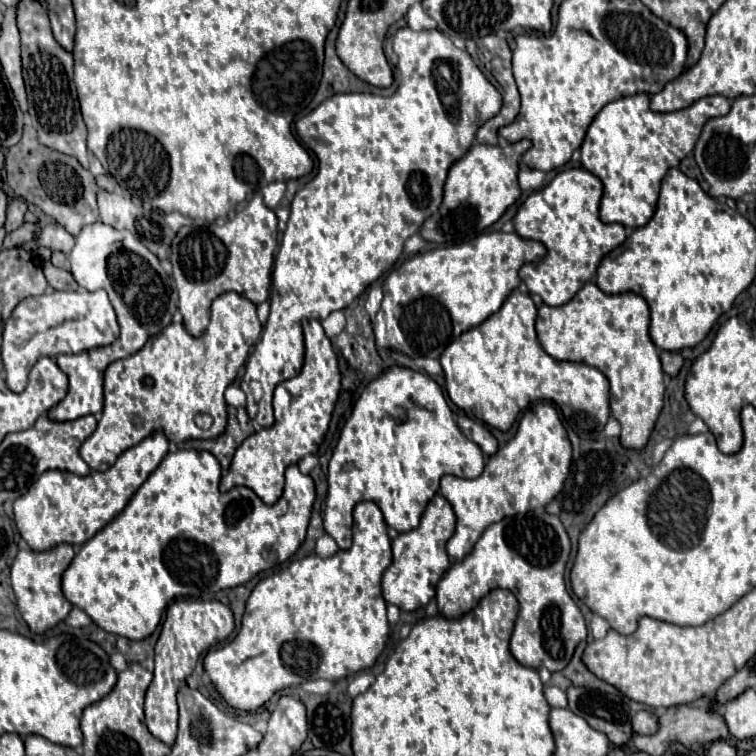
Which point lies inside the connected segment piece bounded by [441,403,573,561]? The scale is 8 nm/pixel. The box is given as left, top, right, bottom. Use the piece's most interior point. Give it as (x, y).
(527, 473)

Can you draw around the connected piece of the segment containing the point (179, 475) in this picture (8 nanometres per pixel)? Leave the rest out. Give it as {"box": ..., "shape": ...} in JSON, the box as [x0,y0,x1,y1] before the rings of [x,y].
{"box":[63,449,315,639],"shape":[[[179,449],[175,453],[167,453],[159,467],[131,497],[127,507],[75,555],[69,569],[63,573],[63,595],[75,607],[83,609],[93,623],[107,633],[127,639],[145,639],[157,629],[171,599],[203,597],[221,589],[239,587],[257,573],[285,563],[305,539],[315,501],[313,479],[303,475],[297,465],[289,465],[285,471],[283,497],[275,505],[265,505],[249,487],[237,487],[237,495],[233,495],[235,491],[229,493],[229,497],[233,497],[237,503],[237,511],[231,511],[231,507],[223,503],[219,479],[221,465],[209,451],[203,453],[195,449]]]}

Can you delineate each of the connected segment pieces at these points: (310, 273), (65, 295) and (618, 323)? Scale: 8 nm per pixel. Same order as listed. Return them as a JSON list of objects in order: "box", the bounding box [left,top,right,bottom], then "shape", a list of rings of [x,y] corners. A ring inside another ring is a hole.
[{"box":[241,27,501,427],"shape":[[[403,27],[393,37],[393,49],[399,55],[397,69],[401,85],[391,97],[367,93],[333,95],[295,125],[303,145],[317,155],[319,171],[297,191],[291,203],[291,217],[273,265],[271,313],[255,351],[247,359],[241,379],[241,389],[247,393],[247,413],[261,427],[273,425],[273,389],[301,371],[305,359],[301,319],[325,319],[329,313],[345,309],[397,263],[405,241],[419,233],[429,215],[437,213],[449,167],[469,151],[477,129],[501,109],[501,93],[479,71],[471,55],[457,49],[441,31],[413,31]],[[249,381],[261,383],[261,401],[253,399]]]},{"box":[3,291,119,393],"shape":[[[47,291],[39,297],[23,299],[3,327],[3,363],[7,387],[21,393],[27,377],[41,355],[57,357],[61,353],[83,353],[117,341],[119,323],[105,291]]]},{"box":[537,283,663,449],"shape":[[[587,283],[561,307],[541,305],[537,337],[543,349],[559,361],[577,361],[597,367],[611,383],[611,415],[621,425],[621,445],[643,449],[663,409],[663,369],[659,353],[649,337],[649,305],[635,293],[605,295],[595,283]]]}]

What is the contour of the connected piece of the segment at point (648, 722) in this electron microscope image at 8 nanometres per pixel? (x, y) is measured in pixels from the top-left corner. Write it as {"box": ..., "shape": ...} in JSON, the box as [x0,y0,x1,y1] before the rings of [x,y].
{"box":[633,711,657,735],"shape":[[[639,711],[633,717],[633,731],[639,735],[653,735],[653,731],[657,731],[657,715],[649,713],[649,711]]]}

